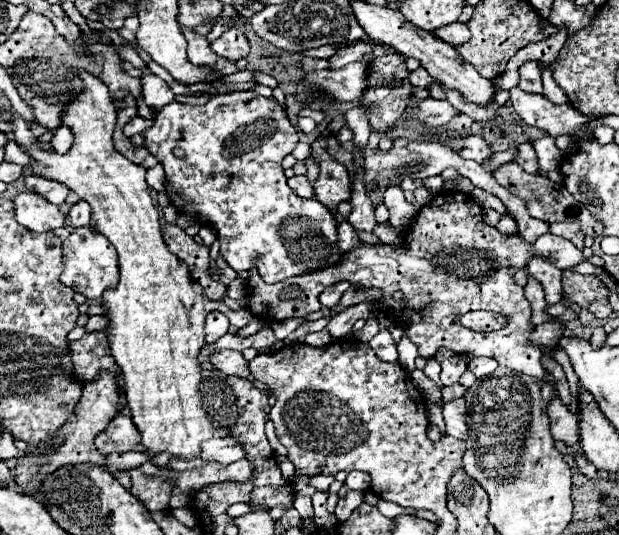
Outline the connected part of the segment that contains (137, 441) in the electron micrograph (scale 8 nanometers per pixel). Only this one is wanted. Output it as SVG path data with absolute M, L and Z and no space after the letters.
M117 414L105 432L95 438L95 446L101 454L111 452L141 452L141 436L127 414Z

